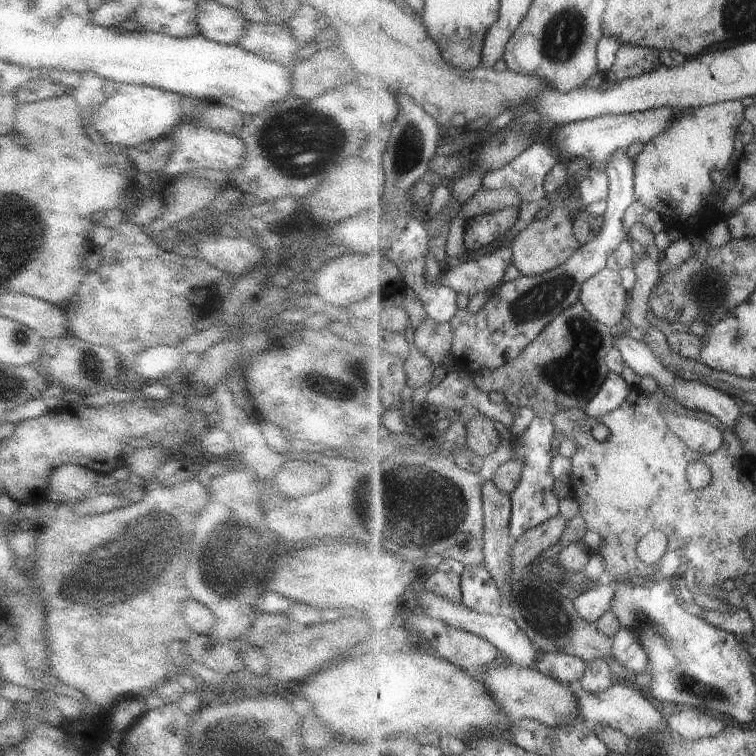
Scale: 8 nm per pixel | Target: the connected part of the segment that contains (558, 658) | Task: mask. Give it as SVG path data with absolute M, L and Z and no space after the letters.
M539 651L534 666L562 683L578 684L587 670L588 662L566 652Z

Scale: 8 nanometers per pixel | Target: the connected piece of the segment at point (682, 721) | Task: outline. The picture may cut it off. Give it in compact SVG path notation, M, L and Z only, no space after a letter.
M686 707L678 713L667 716L667 719L669 730L688 741L703 736L715 736L726 727L721 718L709 716L695 707Z

